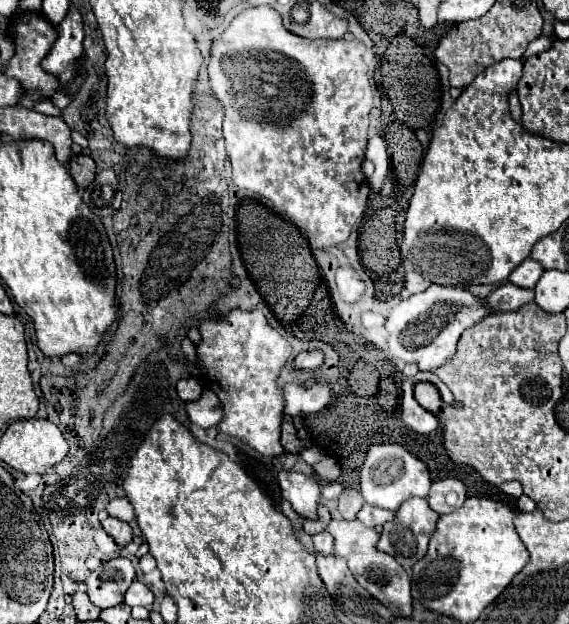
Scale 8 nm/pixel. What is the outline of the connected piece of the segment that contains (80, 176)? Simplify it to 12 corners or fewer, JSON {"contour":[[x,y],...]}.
{"contour":[[72,155],[68,171],[78,187],[96,177],[88,155]]}

